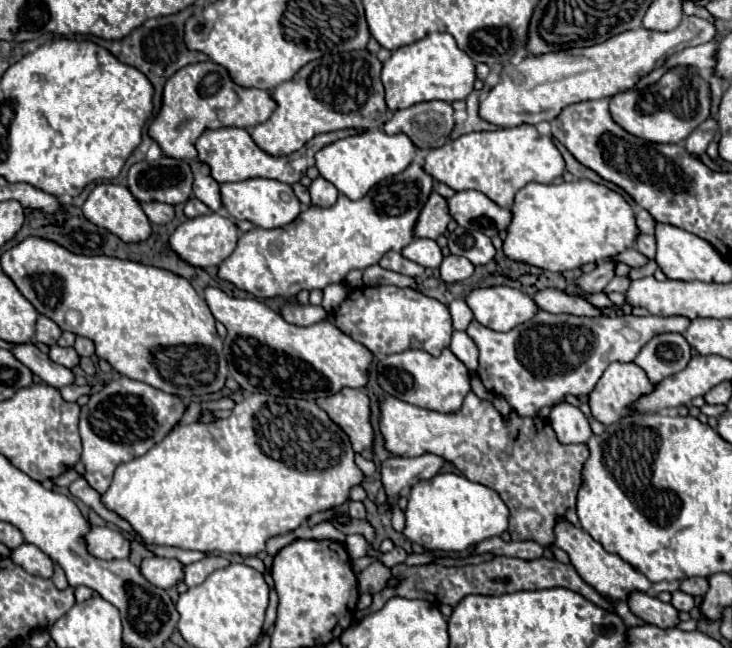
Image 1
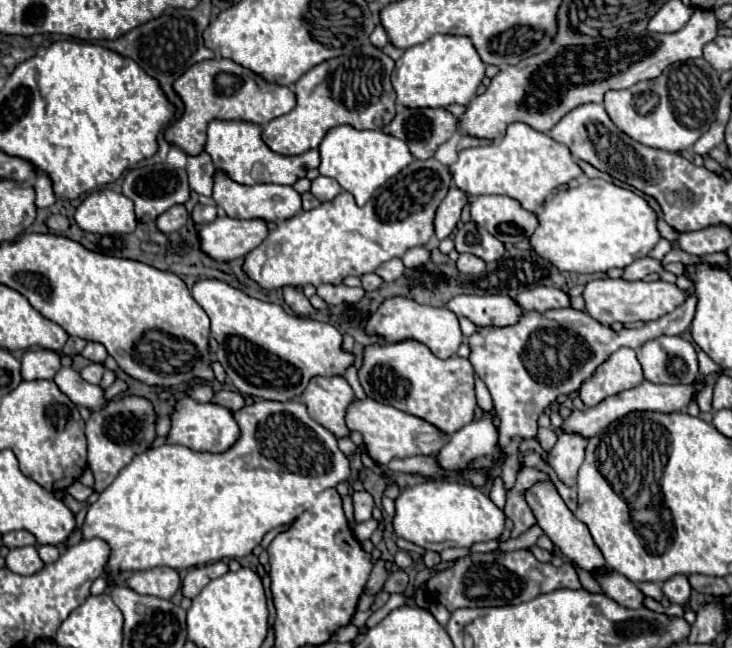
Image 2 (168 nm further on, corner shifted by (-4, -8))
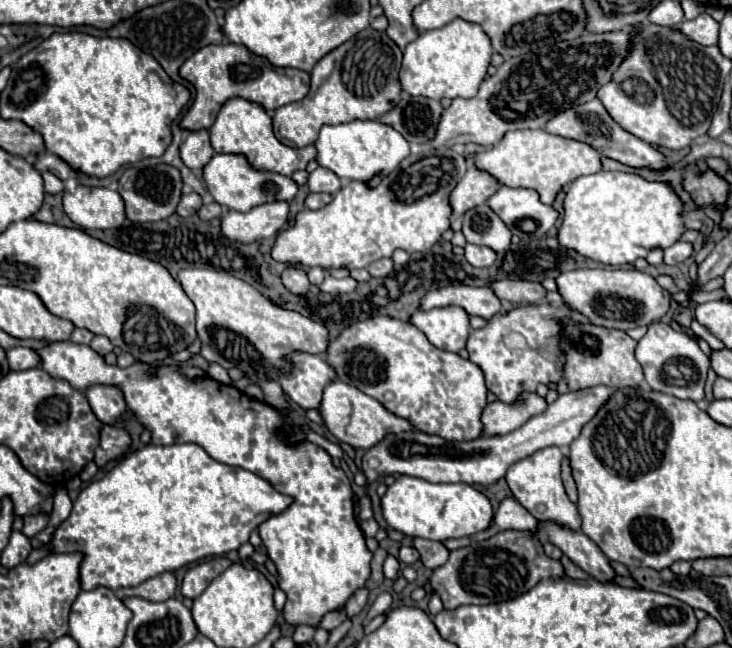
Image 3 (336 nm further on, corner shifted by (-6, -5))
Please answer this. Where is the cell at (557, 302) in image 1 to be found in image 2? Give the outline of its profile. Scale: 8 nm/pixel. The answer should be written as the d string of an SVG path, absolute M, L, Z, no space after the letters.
M538 287L538 289L530 289L520 293L514 299L524 311L548 311L548 309L562 309L562 307L570 307L570 299L564 291L556 289L556 287Z

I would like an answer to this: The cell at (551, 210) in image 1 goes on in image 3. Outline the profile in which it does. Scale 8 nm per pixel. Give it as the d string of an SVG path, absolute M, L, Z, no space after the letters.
M596 172L590 176L580 176L574 180L564 196L564 218L556 232L560 246L578 252L584 258L602 262L606 266L632 264L636 258L644 258L652 248L672 246L680 234L686 230L682 226L682 204L678 196L660 182L648 182L636 174L626 172Z

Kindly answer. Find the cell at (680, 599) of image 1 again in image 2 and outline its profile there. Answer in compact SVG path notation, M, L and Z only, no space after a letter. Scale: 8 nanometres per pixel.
M674 575L668 581L662 583L662 591L664 595L672 601L672 603L686 603L690 599L690 583L686 575Z

